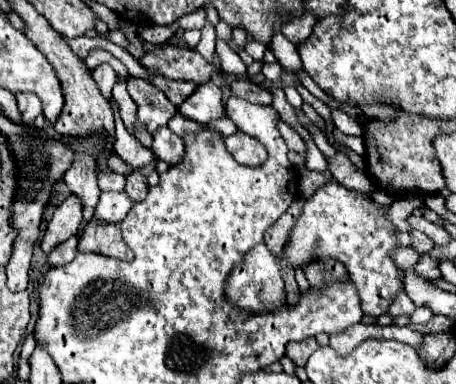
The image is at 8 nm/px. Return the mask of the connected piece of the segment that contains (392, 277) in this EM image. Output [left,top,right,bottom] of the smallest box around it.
[282,183,400,317]

